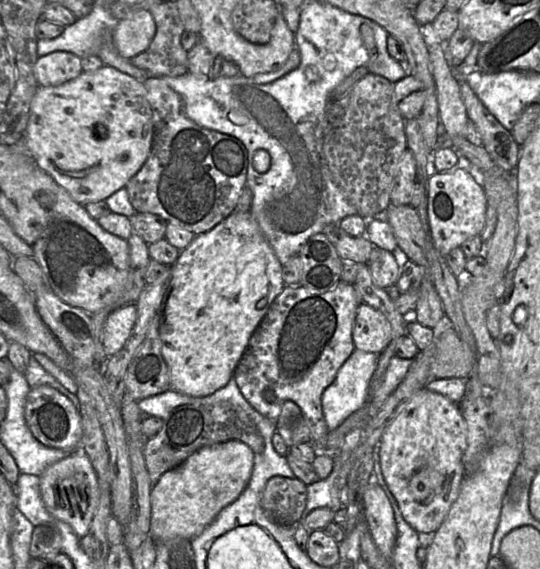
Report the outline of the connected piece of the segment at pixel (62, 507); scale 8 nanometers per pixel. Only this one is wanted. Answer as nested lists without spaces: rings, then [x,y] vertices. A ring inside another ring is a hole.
[[[82,449],[55,462],[40,475],[40,493],[54,518],[68,523],[80,538],[87,534],[97,509],[99,487],[92,463]]]

